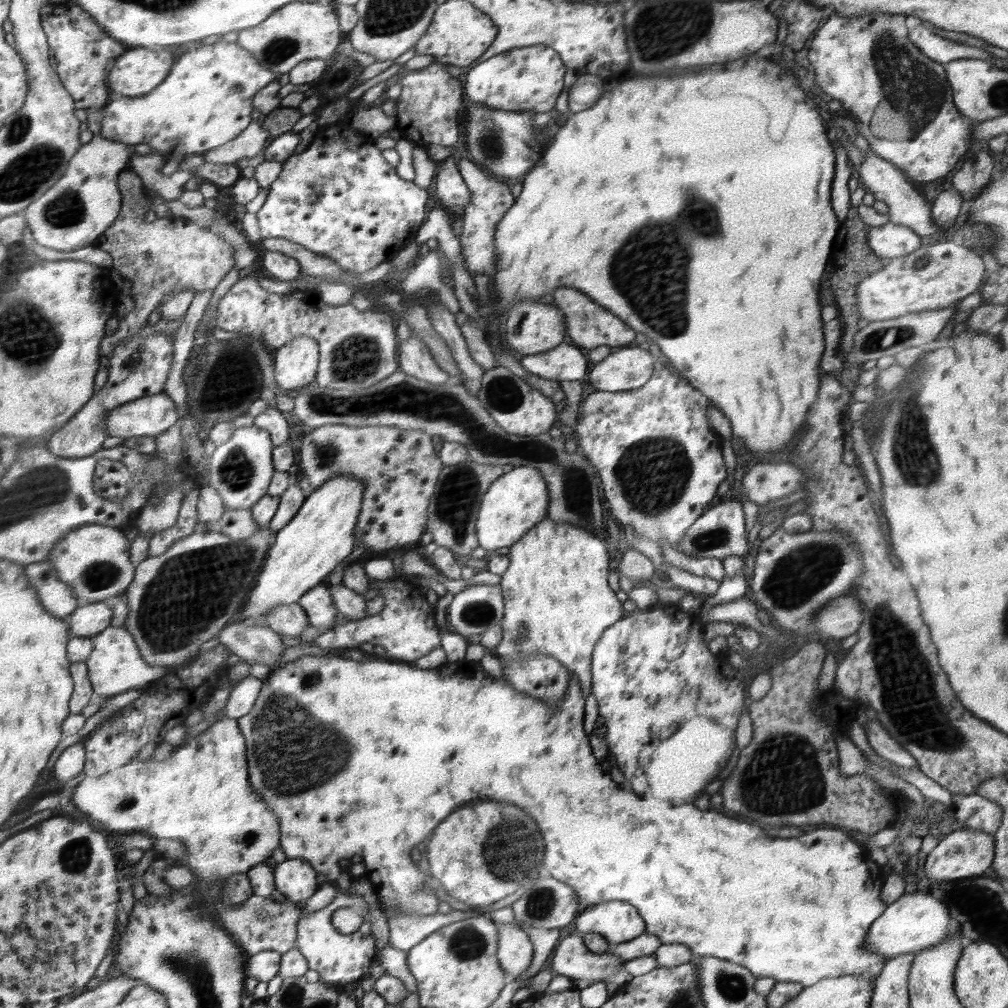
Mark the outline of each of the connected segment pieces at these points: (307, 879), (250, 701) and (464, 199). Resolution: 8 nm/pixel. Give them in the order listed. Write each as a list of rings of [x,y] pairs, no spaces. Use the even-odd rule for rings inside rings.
[[[287,858],[276,864],[273,873],[275,888],[293,903],[312,898],[312,894],[318,890],[316,870],[307,860]]]
[[[248,676],[236,683],[228,696],[225,716],[231,719],[239,719],[241,716],[250,713],[256,700],[258,700],[264,683],[264,679],[258,676]]]
[[[449,157],[442,162],[442,168],[436,171],[436,194],[442,207],[452,215],[464,210],[471,200],[471,192],[457,165],[457,161]]]

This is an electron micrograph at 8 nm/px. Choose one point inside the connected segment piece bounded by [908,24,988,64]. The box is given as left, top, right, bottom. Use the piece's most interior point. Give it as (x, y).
(939, 49)

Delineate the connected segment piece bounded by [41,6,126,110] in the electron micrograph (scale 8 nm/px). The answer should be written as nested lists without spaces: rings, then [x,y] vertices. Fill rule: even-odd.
[[[72,6],[66,10],[56,11],[41,21],[49,48],[54,50],[57,75],[61,84],[73,99],[77,109],[102,106],[108,100],[106,88],[106,66],[124,54],[122,42],[105,33],[98,23],[81,7]]]

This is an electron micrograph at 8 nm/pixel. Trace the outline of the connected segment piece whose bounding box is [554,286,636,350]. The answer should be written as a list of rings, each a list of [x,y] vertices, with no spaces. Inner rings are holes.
[[[571,286],[560,288],[554,294],[554,300],[556,300],[556,306],[569,317],[570,340],[576,346],[592,350],[592,348],[598,348],[598,346],[622,346],[622,344],[630,344],[636,338],[634,330],[628,324],[622,326],[622,320],[618,316],[610,314],[606,308],[598,305],[596,301],[592,302],[592,300],[588,300],[584,296],[584,292],[578,292],[576,288],[572,288]]]

